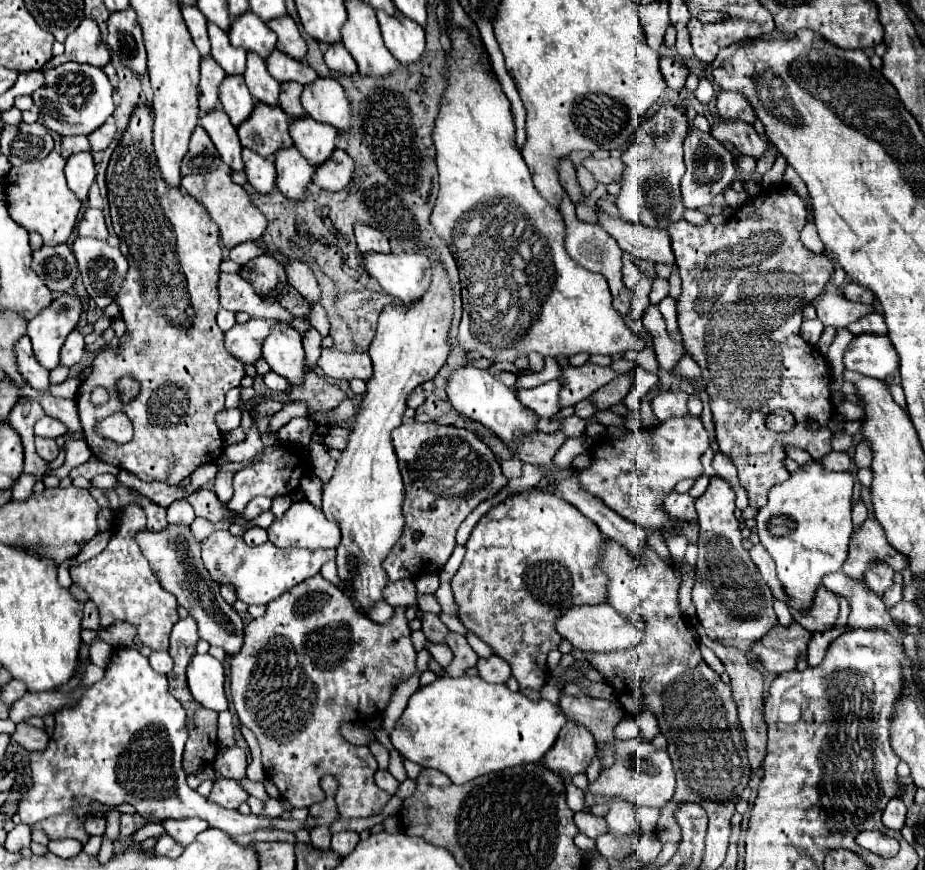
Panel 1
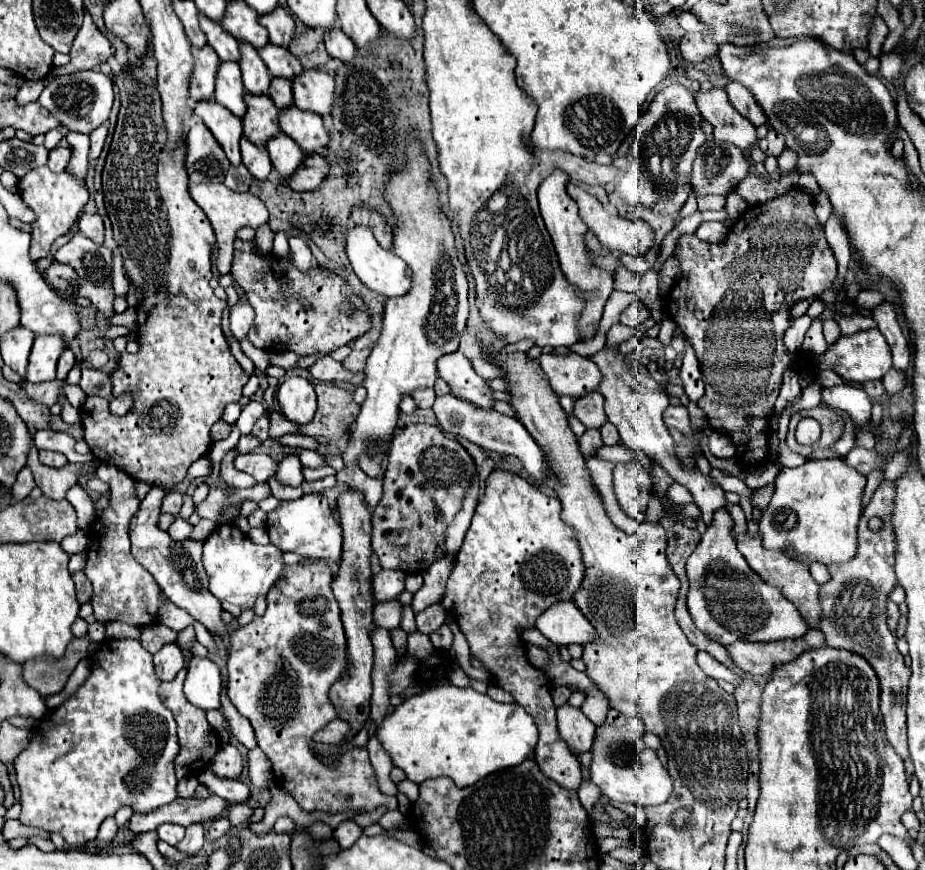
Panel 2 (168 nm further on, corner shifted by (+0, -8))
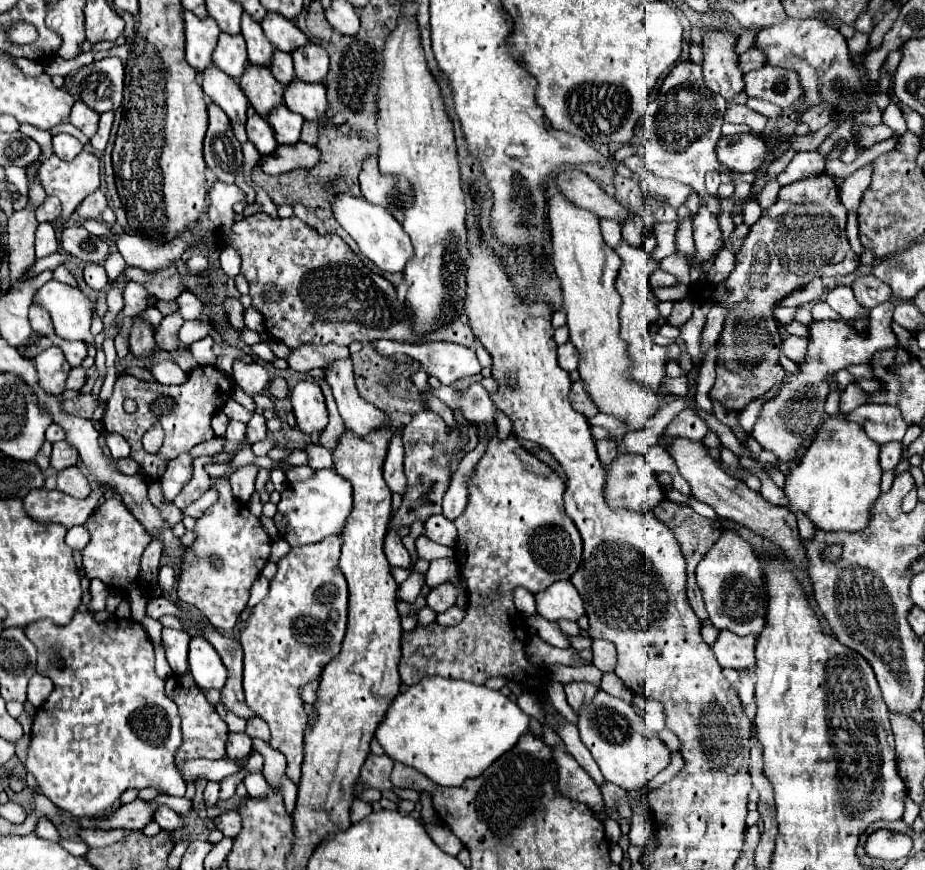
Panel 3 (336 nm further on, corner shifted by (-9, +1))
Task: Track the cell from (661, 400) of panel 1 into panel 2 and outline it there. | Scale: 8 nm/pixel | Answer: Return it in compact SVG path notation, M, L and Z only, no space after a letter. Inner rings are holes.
M682 404L668 406L664 410L664 422L666 422L666 426L672 426L672 428L680 430L686 436L694 436L692 426L690 426L690 418L688 418L688 410Z

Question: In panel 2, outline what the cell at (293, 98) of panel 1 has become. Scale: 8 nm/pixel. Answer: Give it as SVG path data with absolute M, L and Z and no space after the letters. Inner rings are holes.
M272 78L268 94L274 100L278 110L286 110L292 104L292 82L290 80L274 80Z

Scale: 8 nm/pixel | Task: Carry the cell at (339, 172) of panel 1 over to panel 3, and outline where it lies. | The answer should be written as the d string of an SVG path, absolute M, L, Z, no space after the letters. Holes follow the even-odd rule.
M277 145L271 155L263 155L259 165L269 175L293 171L295 167L313 167L319 161L319 151L313 145Z

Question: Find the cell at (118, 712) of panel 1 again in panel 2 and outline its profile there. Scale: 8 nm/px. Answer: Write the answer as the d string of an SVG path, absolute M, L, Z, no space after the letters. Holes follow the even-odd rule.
M102 640L100 648L96 650L96 654L92 656L90 662L92 662L92 672L90 672L88 680L78 688L78 692L68 702L64 702L62 706L58 706L54 710L54 716L52 716L52 712L48 712L38 722L38 726L34 726L30 746L14 760L16 780L18 780L18 786L20 786L20 792L22 792L22 796L20 796L20 800L22 800L20 822L24 826L34 826L34 828L46 830L50 834L58 832L64 838L64 842L68 846L72 846L72 848L80 848L82 844L94 840L96 834L98 834L100 824L106 818L114 816L122 806L130 806L134 812L148 814L148 812L152 812L152 810L156 810L160 806L166 806L166 804L170 804L170 802L174 802L178 798L178 792L176 792L178 780L174 776L174 760L176 760L178 750L180 750L180 744L178 744L178 738L176 738L176 720L174 720L172 712L162 704L162 700L158 696L160 678L154 672L152 654L148 650L144 650L138 640Z

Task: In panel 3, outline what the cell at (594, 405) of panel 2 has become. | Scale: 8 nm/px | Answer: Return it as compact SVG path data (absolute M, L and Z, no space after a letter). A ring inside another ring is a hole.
M575 381L571 385L571 391L569 391L569 401L571 401L571 407L575 411L579 411L581 415L585 417L593 417L599 413L599 409L595 407L593 399L587 395L587 391L583 389L583 381Z

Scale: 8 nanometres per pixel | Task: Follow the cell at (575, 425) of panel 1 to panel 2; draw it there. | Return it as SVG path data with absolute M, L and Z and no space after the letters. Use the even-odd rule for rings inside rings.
M588 428L588 430L578 438L578 444L580 444L580 452L582 452L584 456L594 456L596 450L602 446L600 432Z

